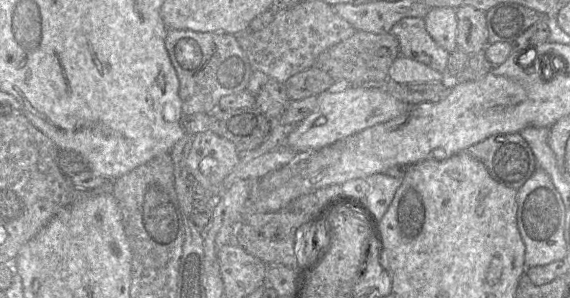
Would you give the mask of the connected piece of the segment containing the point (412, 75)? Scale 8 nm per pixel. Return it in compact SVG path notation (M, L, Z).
M400 55L389 69L389 79L400 84L441 83L446 81L446 73Z

